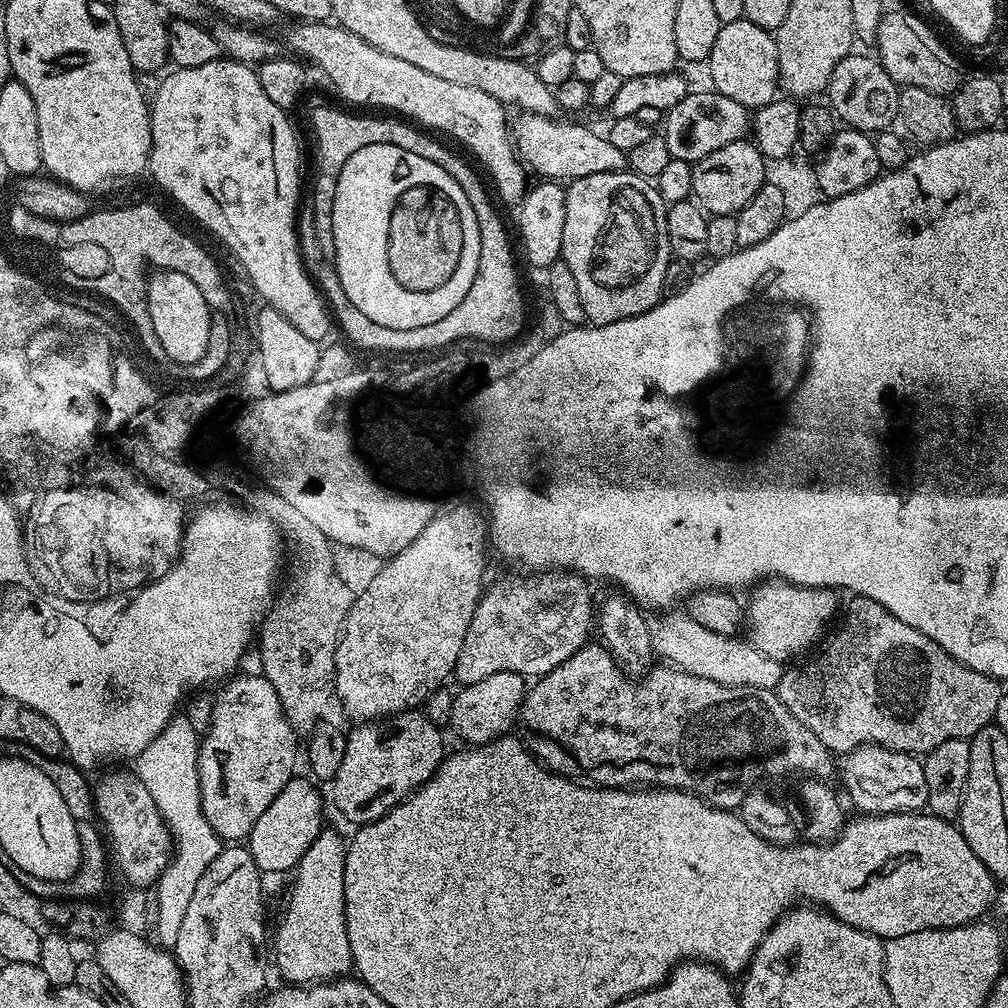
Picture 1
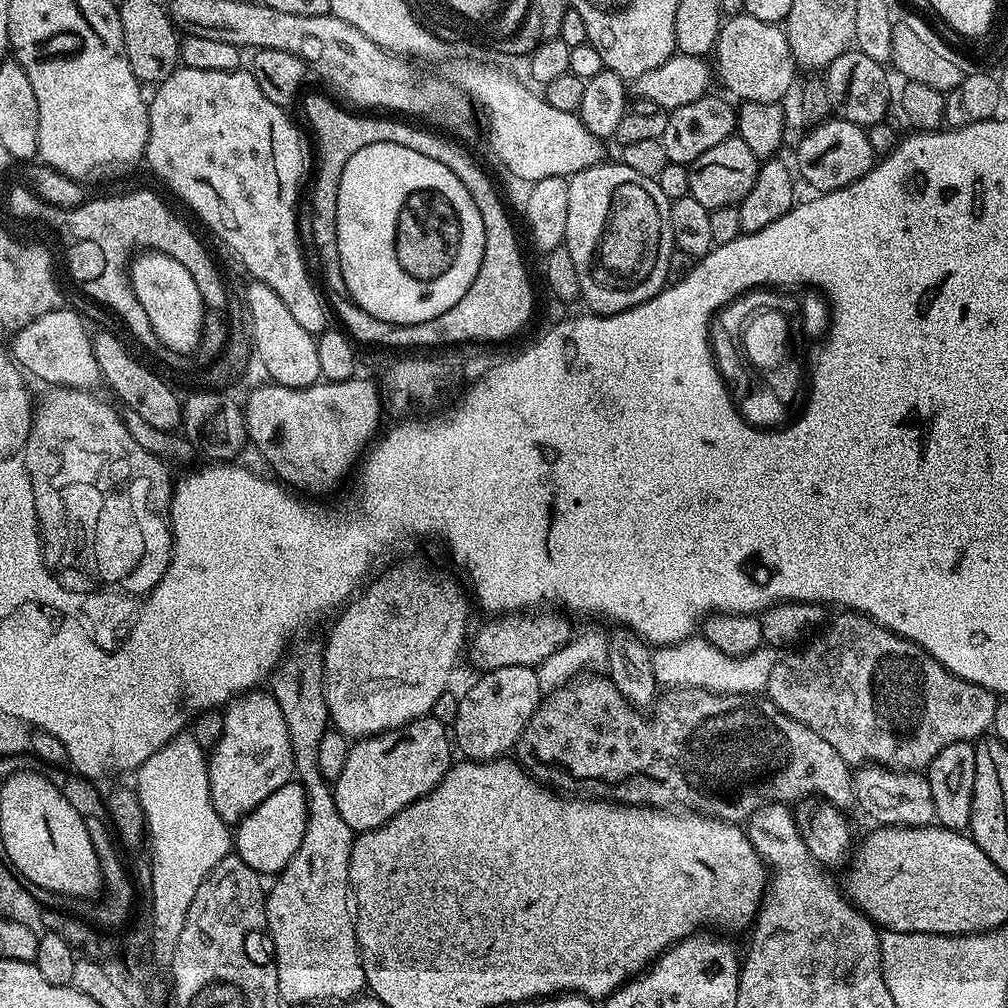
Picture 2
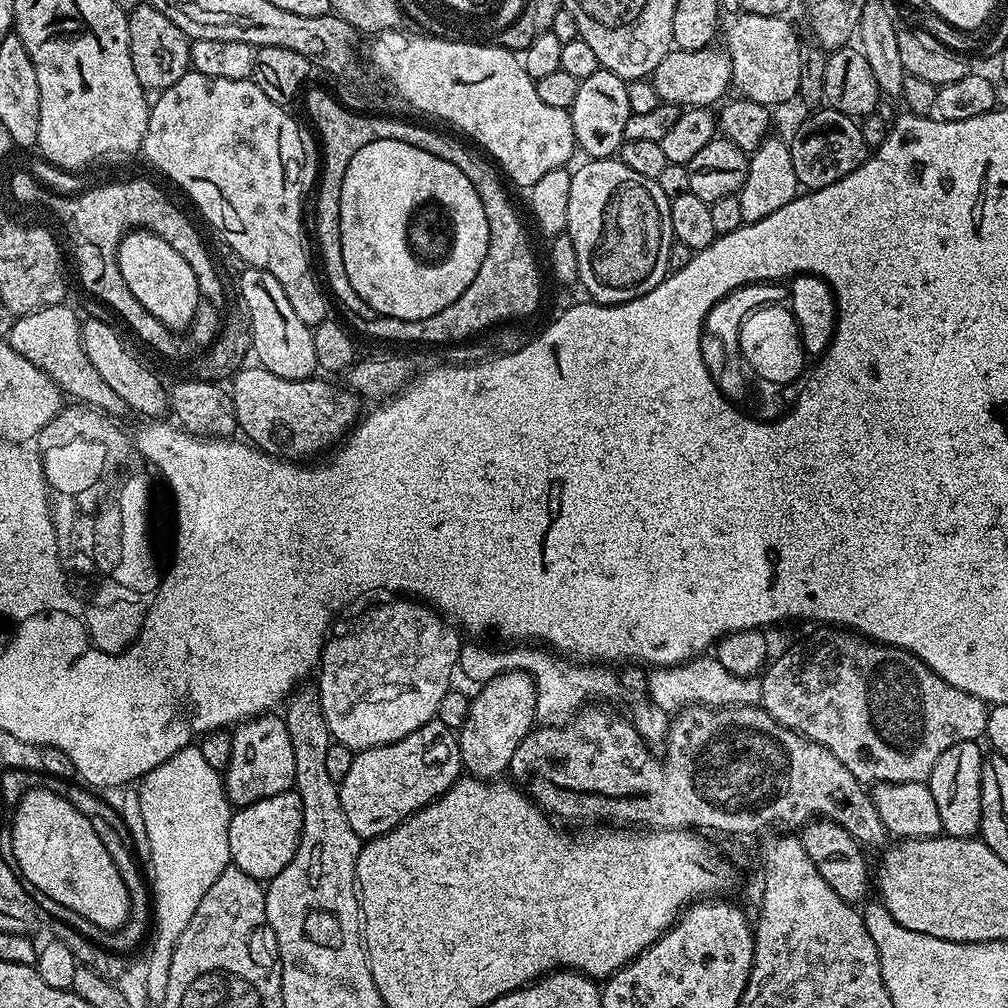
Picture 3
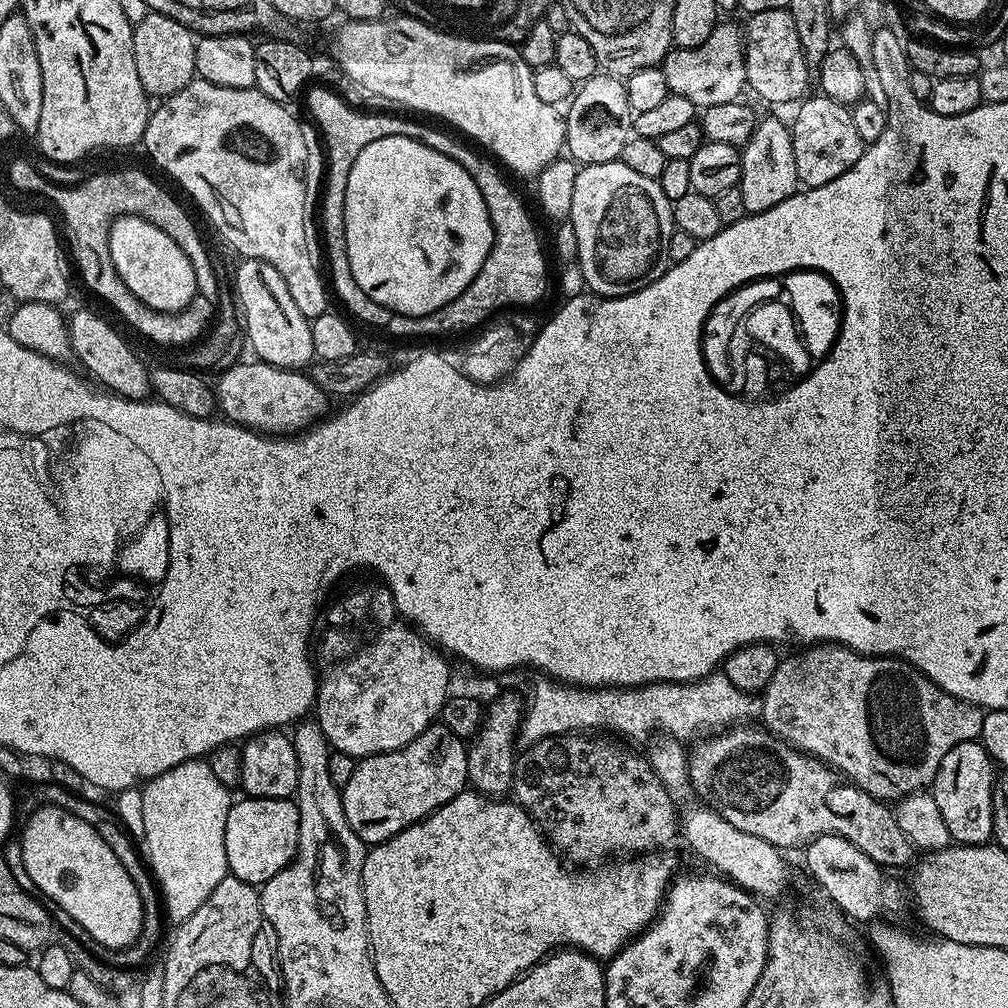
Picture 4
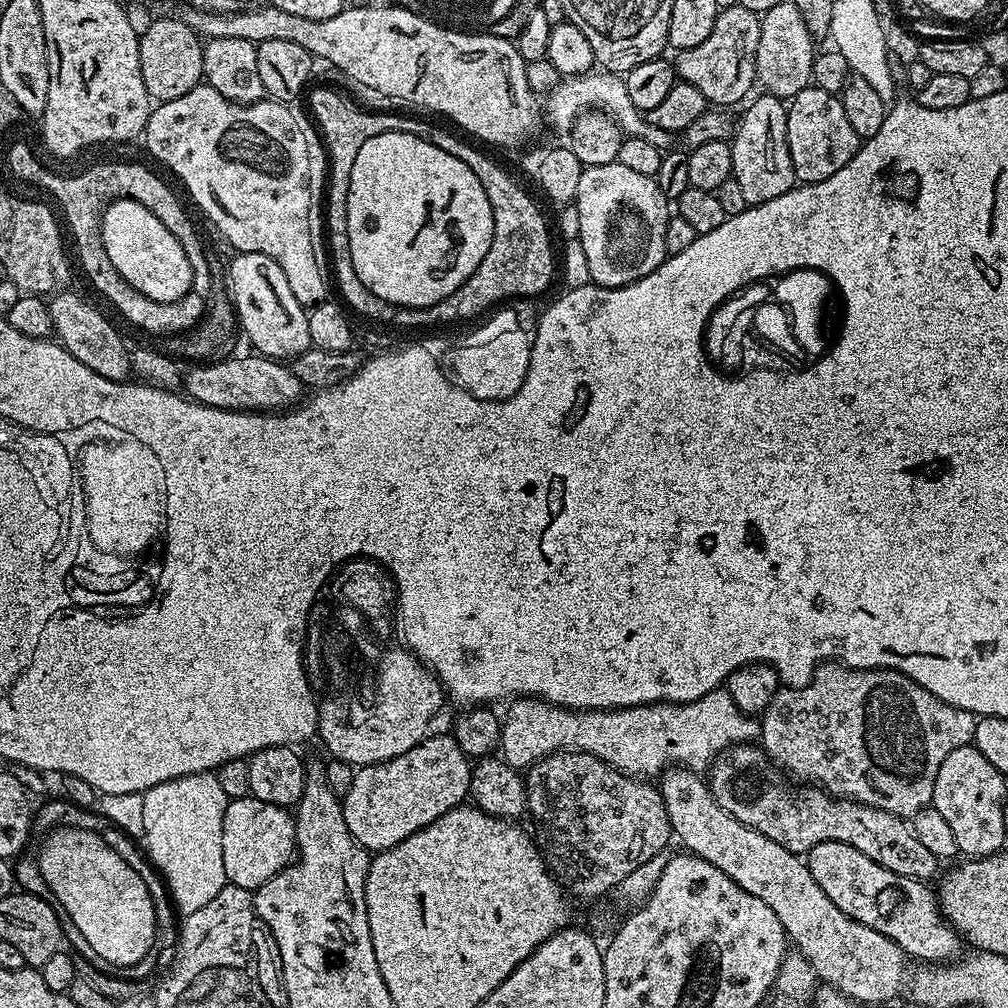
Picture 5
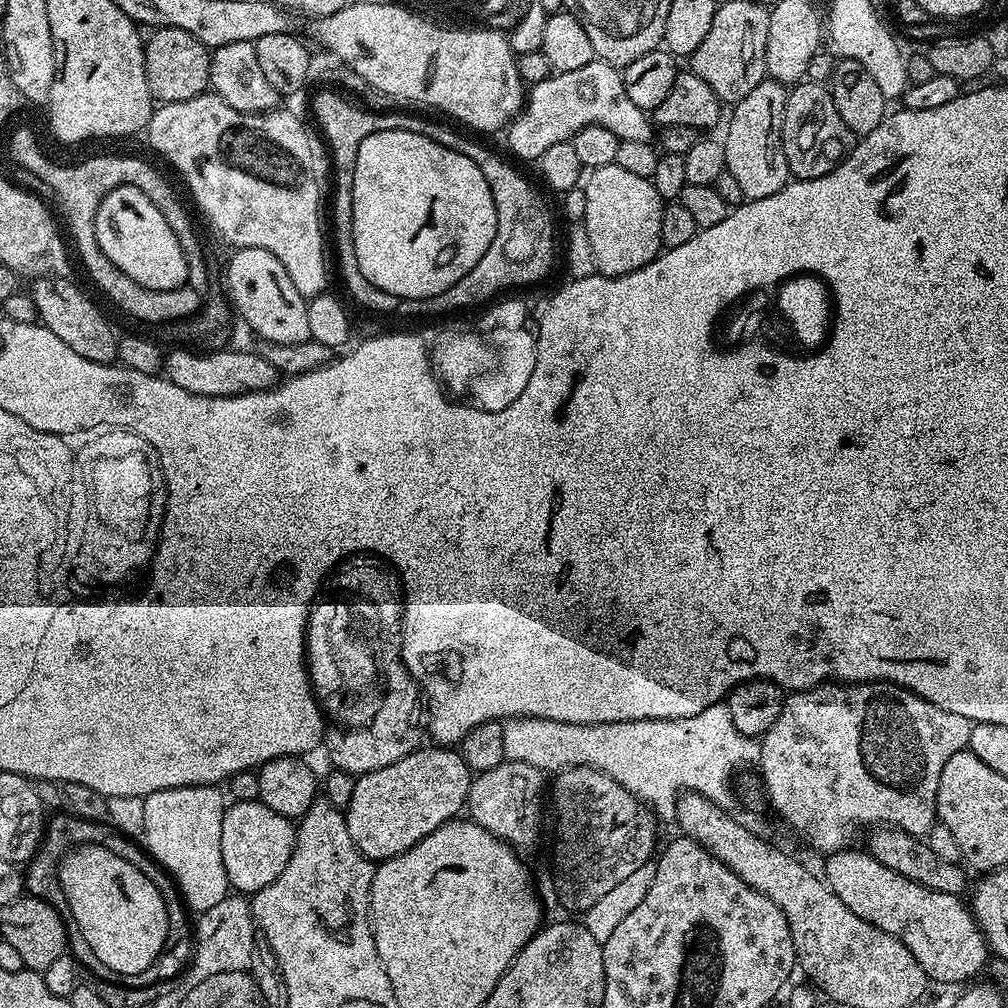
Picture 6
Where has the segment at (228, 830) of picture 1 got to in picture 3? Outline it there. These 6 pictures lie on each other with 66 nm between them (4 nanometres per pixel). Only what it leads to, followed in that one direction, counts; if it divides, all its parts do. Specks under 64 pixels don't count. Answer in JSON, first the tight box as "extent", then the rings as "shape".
{"extent":[222,715,295,805],"shape":[[[279,715],[254,716],[243,721],[233,732],[236,733],[232,736],[228,769],[222,772],[224,790],[232,805],[253,804],[262,798],[289,791],[295,785],[294,746],[290,746],[290,734]]]}

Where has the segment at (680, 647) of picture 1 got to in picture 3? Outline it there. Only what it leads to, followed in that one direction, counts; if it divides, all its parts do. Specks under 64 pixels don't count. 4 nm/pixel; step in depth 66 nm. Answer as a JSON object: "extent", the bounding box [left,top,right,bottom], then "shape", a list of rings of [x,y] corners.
{"extent":[647,654,762,714],"shape":[[[708,654],[672,668],[652,668],[647,673],[647,692],[652,702],[669,714],[689,706],[759,705],[762,698],[762,686],[757,677],[730,674],[722,662]]]}

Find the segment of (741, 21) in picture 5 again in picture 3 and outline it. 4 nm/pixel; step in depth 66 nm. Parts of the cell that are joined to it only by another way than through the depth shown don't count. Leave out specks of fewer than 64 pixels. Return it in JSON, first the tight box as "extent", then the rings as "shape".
{"extent":[650,46,733,108],"shape":[[[709,46],[702,50],[682,50],[676,48],[658,62],[650,77],[657,96],[663,103],[677,104],[685,108],[708,108],[721,103],[733,87],[732,67],[727,51],[723,47]]]}

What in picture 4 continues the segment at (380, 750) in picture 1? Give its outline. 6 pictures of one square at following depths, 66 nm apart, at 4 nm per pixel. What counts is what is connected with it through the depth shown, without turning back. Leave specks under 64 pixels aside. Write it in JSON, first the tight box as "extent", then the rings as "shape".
{"extent":[340,722,468,845],"shape":[[[441,722],[433,723],[418,738],[398,750],[363,757],[350,782],[340,793],[350,830],[365,845],[381,844],[411,824],[425,820],[434,810],[450,802],[468,784],[468,748]]]}

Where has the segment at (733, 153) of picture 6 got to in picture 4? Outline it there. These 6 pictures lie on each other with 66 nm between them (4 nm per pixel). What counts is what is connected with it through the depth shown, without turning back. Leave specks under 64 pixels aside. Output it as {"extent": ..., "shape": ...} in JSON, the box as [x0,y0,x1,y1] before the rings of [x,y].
{"extent":[738,116,799,214],"shape":[[[768,116],[765,120],[763,117],[740,152],[738,187],[742,202],[746,202],[746,210],[749,214],[770,210],[794,195],[799,184],[798,170],[794,170],[794,146],[789,125],[785,121],[783,124],[776,116]]]}

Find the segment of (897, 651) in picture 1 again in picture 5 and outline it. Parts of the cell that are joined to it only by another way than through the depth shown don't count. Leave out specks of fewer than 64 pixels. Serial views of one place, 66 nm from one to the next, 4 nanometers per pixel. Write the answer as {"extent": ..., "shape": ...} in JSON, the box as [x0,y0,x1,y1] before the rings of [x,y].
{"extent":[758,662,977,818],"shape":[[[825,662],[816,669],[812,681],[806,687],[784,686],[774,694],[770,706],[762,713],[758,740],[764,751],[785,773],[791,774],[793,772],[798,779],[804,780],[800,782],[811,782],[813,785],[823,786],[837,798],[856,800],[868,808],[881,808],[895,816],[914,818],[920,813],[921,808],[931,805],[934,794],[934,778],[938,778],[938,766],[942,766],[946,754],[950,754],[950,750],[958,750],[958,746],[973,743],[977,719],[973,712],[950,706],[946,702],[942,702],[942,698],[934,698],[934,694],[930,694],[930,690],[918,686],[918,682],[914,682],[901,672],[895,672],[889,668],[845,668],[839,662]]]}

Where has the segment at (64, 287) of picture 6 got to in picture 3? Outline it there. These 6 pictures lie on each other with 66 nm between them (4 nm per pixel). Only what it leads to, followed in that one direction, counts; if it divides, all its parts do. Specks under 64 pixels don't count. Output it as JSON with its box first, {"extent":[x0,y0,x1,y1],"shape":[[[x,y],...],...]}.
{"extent":[80,319,169,418],"shape":[[[85,319],[80,325],[82,350],[90,358],[90,363],[102,374],[102,379],[114,390],[115,394],[126,402],[133,413],[144,416],[140,418],[160,418],[169,411],[166,384],[163,384],[142,361],[128,353],[120,336],[104,320]]]}

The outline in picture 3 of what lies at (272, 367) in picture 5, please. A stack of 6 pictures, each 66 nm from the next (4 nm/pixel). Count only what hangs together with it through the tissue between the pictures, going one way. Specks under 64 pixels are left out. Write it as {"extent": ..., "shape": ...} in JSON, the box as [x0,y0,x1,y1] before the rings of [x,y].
{"extent":[230,367,358,462],"shape":[[[245,367],[236,373],[230,384],[237,429],[241,433],[245,432],[249,436],[245,437],[260,451],[268,452],[271,456],[278,456],[282,460],[304,462],[307,461],[307,456],[312,456],[315,452],[327,453],[333,446],[339,445],[352,431],[357,423],[358,415],[356,416],[356,404],[352,401],[354,396],[351,391],[343,387],[340,389],[336,384],[327,384],[326,381],[320,379],[278,378],[278,374],[270,374],[270,370],[265,368]]]}

